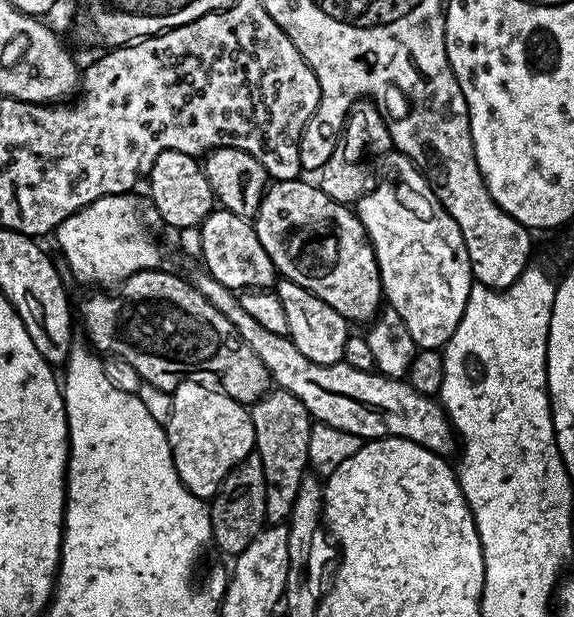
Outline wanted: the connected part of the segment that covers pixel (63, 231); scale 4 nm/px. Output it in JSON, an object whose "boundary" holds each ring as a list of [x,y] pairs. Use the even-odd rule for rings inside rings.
{"boundary":[[[123,194],[96,198],[96,202],[84,206],[76,214],[64,218],[64,222],[56,229],[57,251],[68,262],[77,283],[98,284],[94,286],[118,286],[132,274],[152,272],[161,265],[158,263],[162,260],[162,252],[158,249],[153,234],[146,229],[146,224],[142,221],[142,212],[132,197],[133,195]]]}

